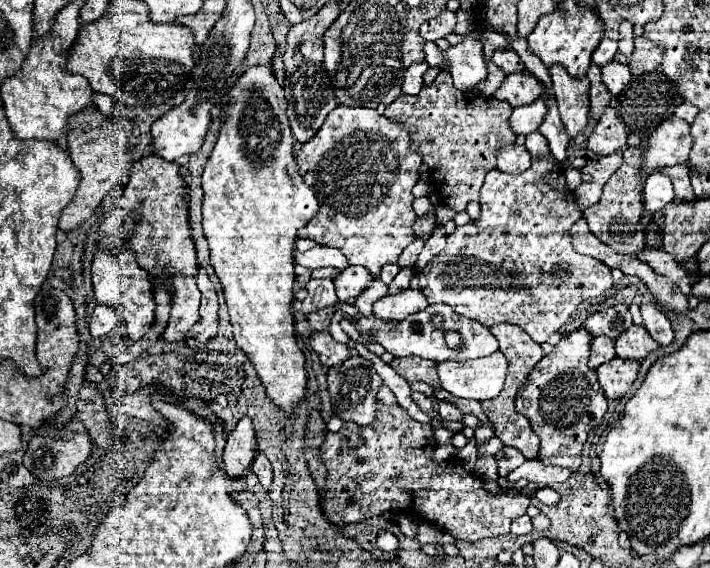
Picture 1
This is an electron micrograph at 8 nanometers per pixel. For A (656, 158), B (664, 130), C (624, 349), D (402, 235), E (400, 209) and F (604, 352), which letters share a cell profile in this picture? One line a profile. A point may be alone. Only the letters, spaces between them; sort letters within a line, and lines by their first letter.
A B
C
D E
F

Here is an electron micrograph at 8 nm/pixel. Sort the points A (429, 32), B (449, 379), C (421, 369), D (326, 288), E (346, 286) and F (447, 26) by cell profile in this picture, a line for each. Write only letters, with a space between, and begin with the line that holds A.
A F
B
C
D
E

